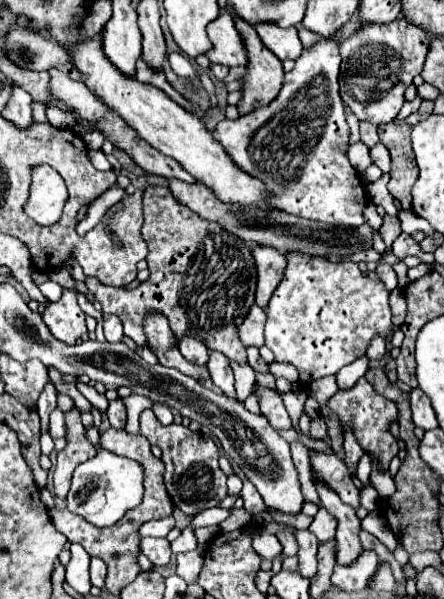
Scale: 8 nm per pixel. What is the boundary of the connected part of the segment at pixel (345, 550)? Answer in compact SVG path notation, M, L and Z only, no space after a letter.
M315 483L317 493L321 499L321 505L337 517L337 563L341 565L351 565L355 557L363 551L361 541L359 541L359 531L361 531L361 519L355 515L355 509L345 505L337 493L333 493L325 483Z

